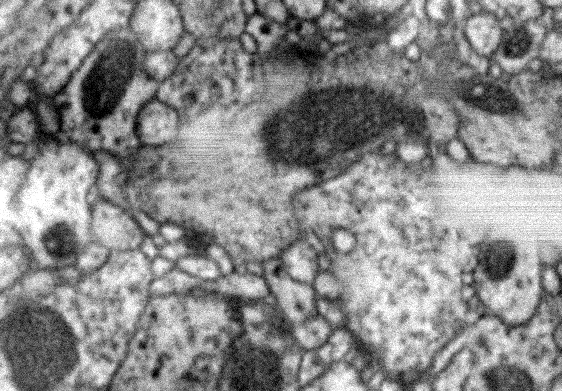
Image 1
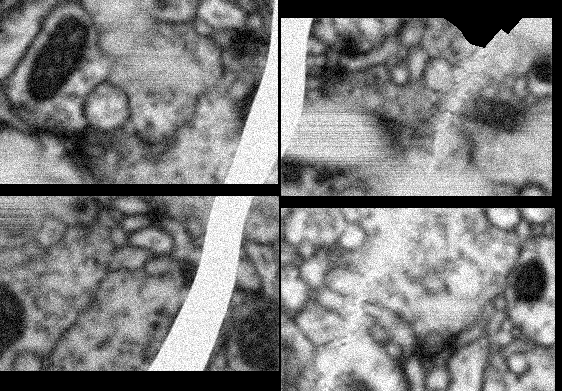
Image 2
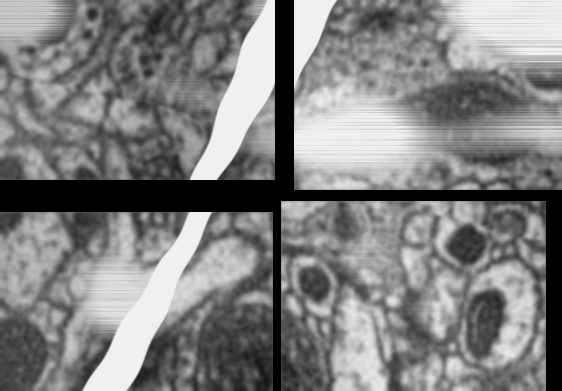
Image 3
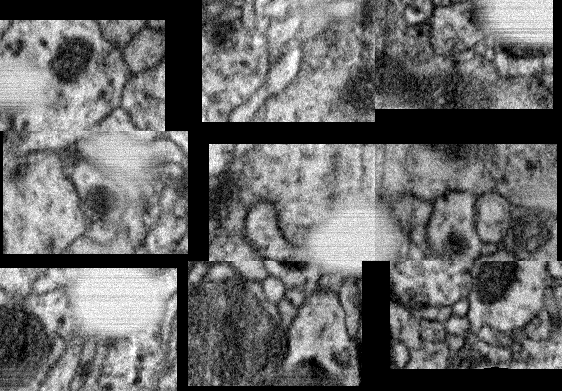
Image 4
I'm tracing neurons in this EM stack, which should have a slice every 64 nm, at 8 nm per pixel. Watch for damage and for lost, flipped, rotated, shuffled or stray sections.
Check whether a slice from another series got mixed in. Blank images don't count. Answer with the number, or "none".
none

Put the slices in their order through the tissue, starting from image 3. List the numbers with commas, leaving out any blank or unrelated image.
3, 4, 2, 1

